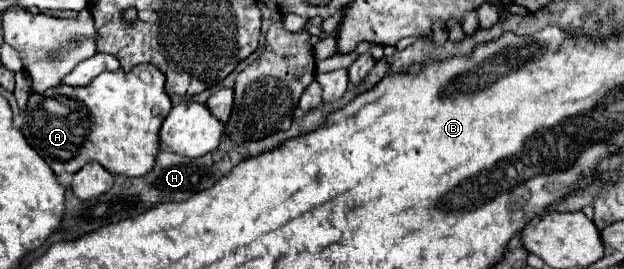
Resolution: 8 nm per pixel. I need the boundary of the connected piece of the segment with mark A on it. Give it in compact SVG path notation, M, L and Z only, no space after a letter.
M140 64L130 72L124 72L122 68L116 72L104 72L84 88L56 86L44 94L32 94L24 112L22 134L28 144L50 164L56 176L64 172L74 174L90 160L100 162L110 174L144 176L156 164L156 156L160 152L160 126L170 110L172 100L164 90L164 74L156 70L156 66Z

